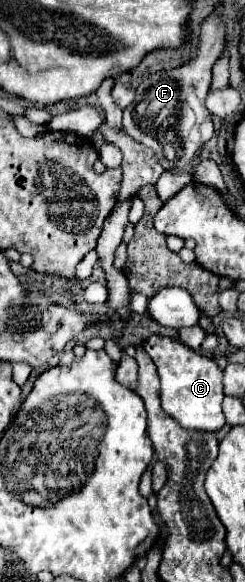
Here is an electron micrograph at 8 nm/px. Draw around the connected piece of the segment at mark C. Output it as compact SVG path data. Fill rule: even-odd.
M150 336L144 342L144 348L152 356L160 374L160 400L164 412L174 416L174 420L184 428L200 428L208 432L220 430L226 420L222 412L222 370L218 368L218 364L210 356L194 352L180 340L172 340L166 336Z

